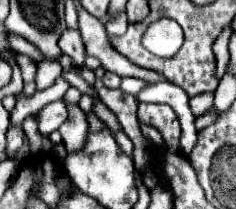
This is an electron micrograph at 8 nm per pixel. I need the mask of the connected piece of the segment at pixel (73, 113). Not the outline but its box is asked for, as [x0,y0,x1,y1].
[58,105,88,153]

